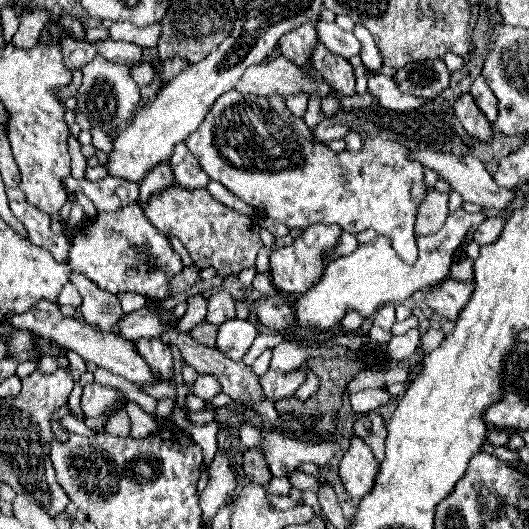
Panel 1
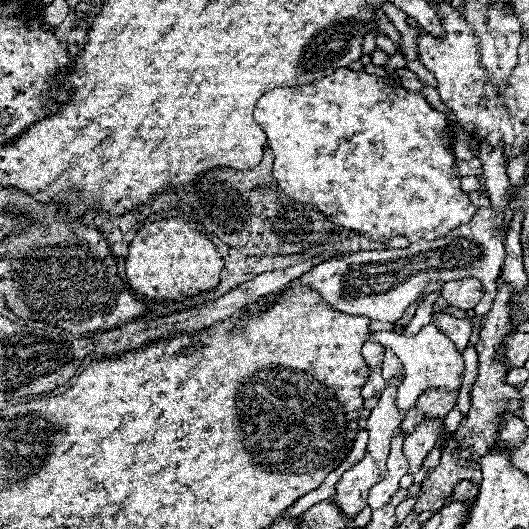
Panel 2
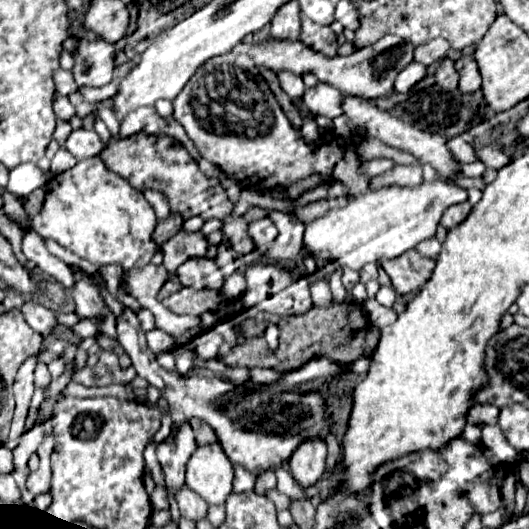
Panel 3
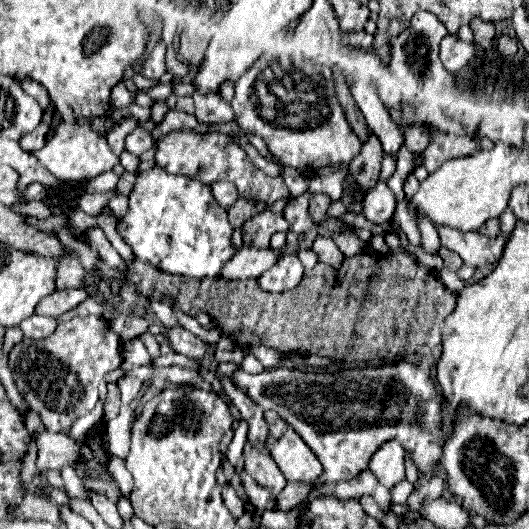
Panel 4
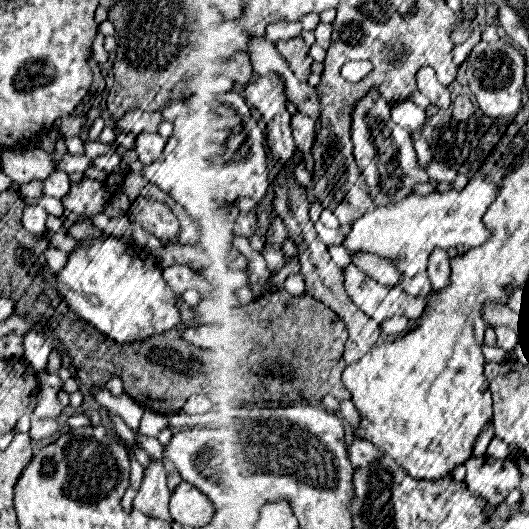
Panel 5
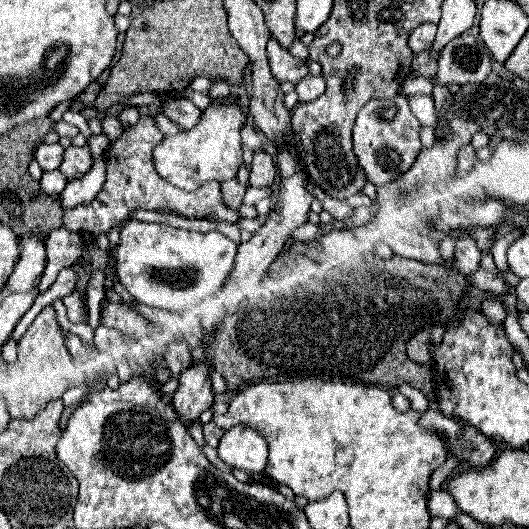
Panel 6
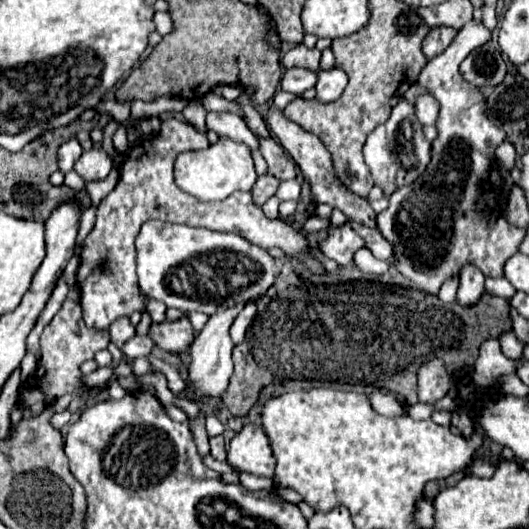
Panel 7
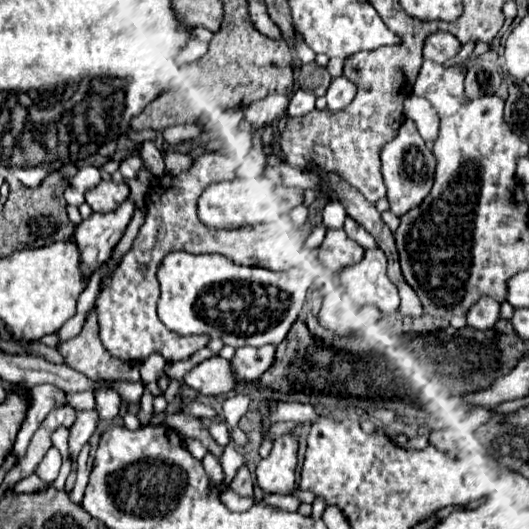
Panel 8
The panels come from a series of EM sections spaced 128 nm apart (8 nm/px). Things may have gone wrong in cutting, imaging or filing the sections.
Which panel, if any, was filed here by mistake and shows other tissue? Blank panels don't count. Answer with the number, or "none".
2

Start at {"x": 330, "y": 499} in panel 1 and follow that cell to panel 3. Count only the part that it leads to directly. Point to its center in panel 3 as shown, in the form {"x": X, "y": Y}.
{"x": 304, "y": 513}

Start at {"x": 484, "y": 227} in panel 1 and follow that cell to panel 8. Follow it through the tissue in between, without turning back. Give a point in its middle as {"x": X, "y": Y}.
{"x": 484, "y": 314}

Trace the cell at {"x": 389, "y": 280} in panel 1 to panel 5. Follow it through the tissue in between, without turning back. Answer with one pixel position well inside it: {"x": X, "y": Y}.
{"x": 418, "y": 225}

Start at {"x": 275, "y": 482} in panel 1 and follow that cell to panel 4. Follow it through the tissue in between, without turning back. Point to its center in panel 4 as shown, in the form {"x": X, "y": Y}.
{"x": 286, "y": 522}

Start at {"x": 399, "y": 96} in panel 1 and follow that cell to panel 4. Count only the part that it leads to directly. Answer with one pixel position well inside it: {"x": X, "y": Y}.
{"x": 454, "y": 53}

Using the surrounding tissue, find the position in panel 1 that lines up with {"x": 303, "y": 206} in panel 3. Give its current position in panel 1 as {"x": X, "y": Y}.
{"x": 331, "y": 239}

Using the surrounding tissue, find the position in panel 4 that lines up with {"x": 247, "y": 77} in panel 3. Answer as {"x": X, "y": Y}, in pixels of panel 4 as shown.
{"x": 303, "y": 61}

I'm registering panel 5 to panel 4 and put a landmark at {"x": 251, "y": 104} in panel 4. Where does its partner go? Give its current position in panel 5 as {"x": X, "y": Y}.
{"x": 181, "y": 158}

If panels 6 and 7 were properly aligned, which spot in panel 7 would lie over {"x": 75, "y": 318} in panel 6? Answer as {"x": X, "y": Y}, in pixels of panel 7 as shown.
{"x": 92, "y": 322}

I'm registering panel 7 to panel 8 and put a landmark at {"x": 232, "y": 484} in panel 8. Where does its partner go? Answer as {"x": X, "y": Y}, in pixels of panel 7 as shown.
{"x": 209, "y": 454}

